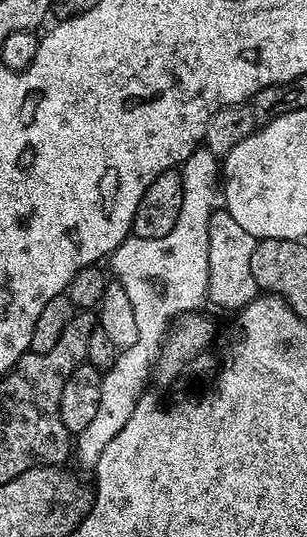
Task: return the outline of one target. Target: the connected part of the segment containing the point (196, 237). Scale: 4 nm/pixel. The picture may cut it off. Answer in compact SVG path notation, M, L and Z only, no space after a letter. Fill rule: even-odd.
M206 147L195 149L179 169L182 175L181 208L173 230L157 239L141 239L134 235L127 237L109 258L112 276L125 287L125 293L133 306L138 335L137 343L116 352L113 367L103 373L97 416L90 421L89 427L85 427L85 431L74 438L74 460L79 460L87 467L94 467L97 459L101 459L101 451L105 451L106 445L117 436L117 431L129 423L133 407L137 407L139 398L145 392L143 383L152 374L172 325L184 314L200 310L206 302L209 219L217 205L218 169L216 154Z

